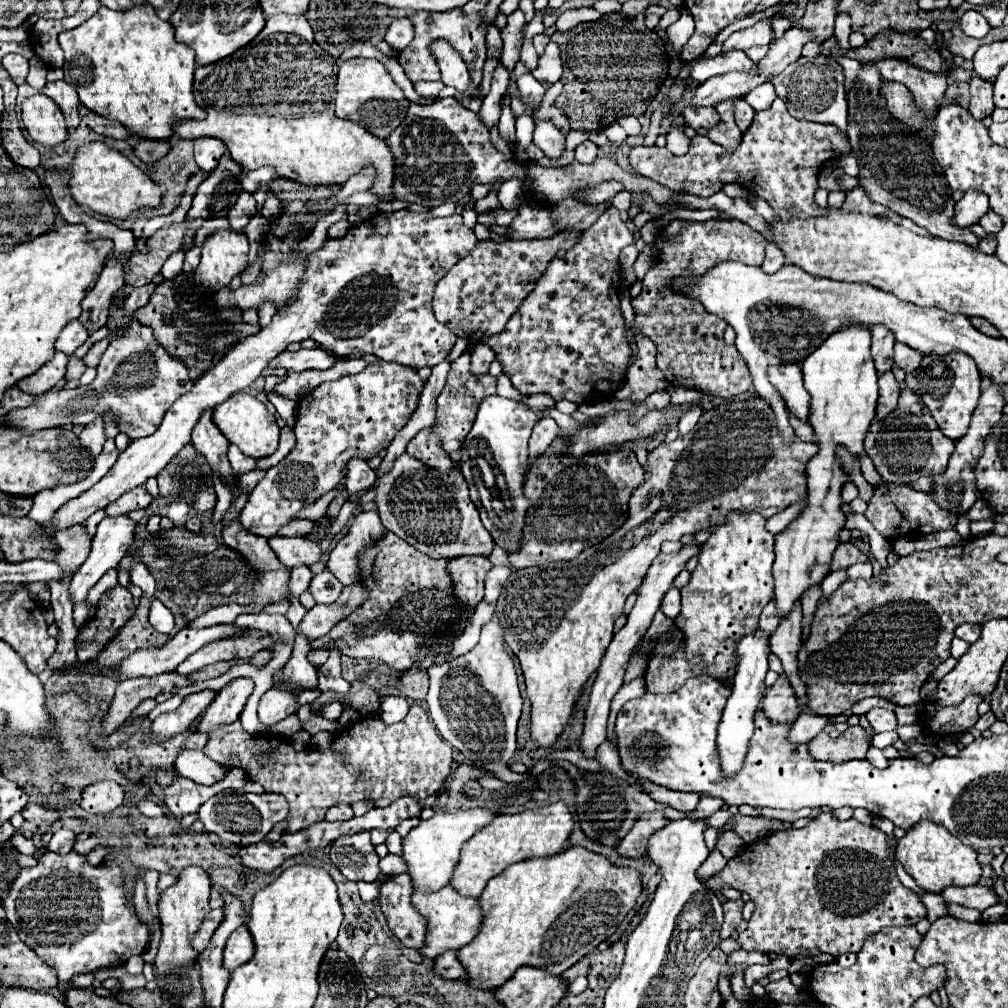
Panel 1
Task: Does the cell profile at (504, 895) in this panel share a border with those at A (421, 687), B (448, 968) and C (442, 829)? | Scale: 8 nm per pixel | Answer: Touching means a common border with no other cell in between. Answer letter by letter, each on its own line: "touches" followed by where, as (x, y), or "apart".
A: apart
B: touches (461, 963)
C: apart

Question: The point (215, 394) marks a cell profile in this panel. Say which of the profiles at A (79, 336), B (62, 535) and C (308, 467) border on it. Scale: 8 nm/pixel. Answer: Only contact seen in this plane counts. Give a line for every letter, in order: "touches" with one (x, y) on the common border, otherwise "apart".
A: apart
B: touches (66, 526)
C: touches (398, 362)

